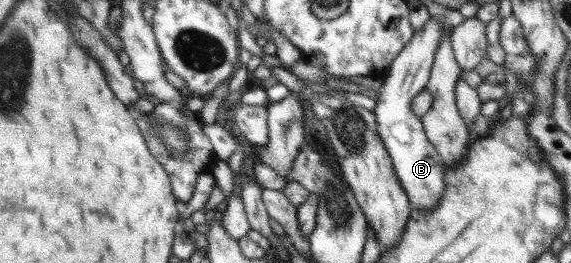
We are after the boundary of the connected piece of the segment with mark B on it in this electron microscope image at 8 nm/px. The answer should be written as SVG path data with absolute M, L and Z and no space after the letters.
M430 17L425 26L419 32L415 32L389 66L388 75L382 81L382 87L378 89L377 106L372 110L376 117L377 133L409 199L410 209L419 209L423 213L431 211L437 205L437 201L443 197L446 168L440 154L428 142L420 118L417 118L411 110L411 102L429 83L436 50L440 38L447 29L451 27L443 22L443 18Z

